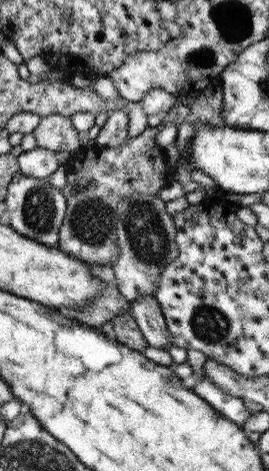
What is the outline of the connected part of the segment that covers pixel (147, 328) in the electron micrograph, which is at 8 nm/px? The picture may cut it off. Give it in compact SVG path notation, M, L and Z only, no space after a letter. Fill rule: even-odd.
M153 295L131 300L129 313L148 346L167 350L171 344L164 316Z

